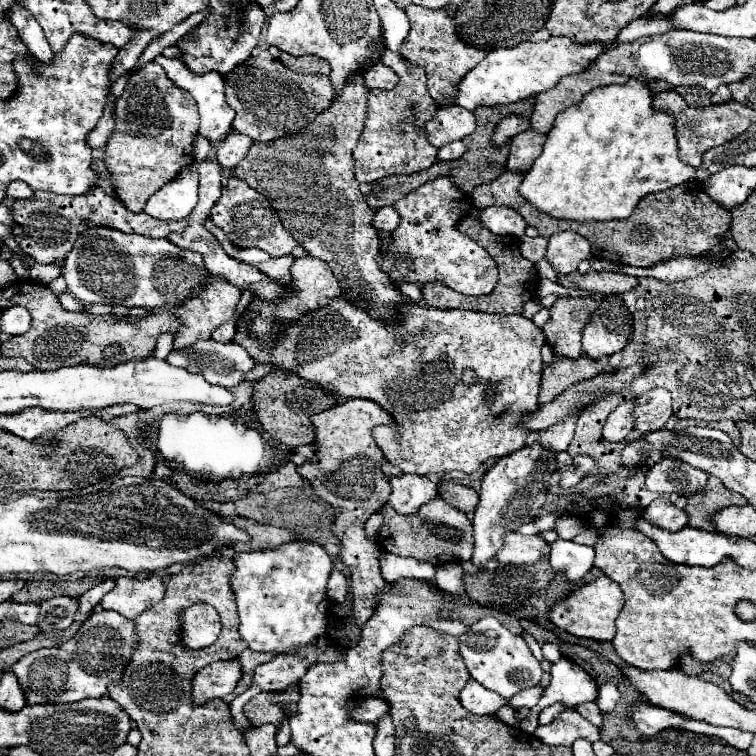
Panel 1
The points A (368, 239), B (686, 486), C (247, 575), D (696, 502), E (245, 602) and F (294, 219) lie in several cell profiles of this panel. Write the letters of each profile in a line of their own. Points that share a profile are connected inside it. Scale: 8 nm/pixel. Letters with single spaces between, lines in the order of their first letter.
A F
B
C E
D

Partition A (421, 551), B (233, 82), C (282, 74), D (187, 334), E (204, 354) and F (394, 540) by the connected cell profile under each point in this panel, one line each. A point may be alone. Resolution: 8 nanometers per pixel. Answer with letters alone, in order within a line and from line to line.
A F
B C
D
E

